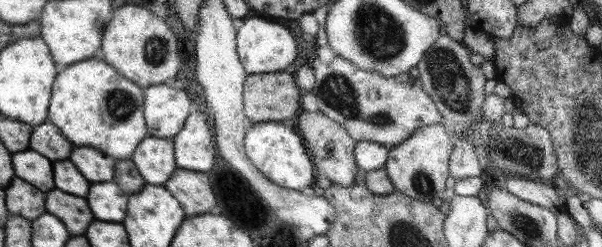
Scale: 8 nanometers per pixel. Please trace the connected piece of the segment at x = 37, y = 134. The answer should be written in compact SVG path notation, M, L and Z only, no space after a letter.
M41 123L32 127L28 150L39 152L41 156L45 156L45 159L53 161L69 159L69 153L72 154L74 148L67 139L61 137L54 124Z

